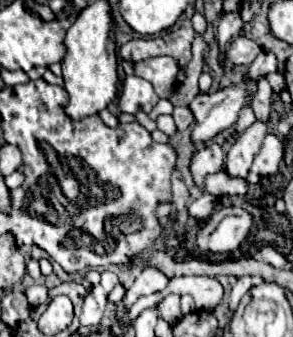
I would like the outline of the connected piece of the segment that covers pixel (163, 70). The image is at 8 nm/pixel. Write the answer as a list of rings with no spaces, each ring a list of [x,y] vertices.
[[[151,57],[151,59],[135,63],[133,69],[135,69],[137,77],[153,83],[159,97],[163,97],[163,99],[171,97],[171,93],[175,89],[175,83],[177,83],[175,75],[179,71],[175,59],[171,59],[171,57]]]

